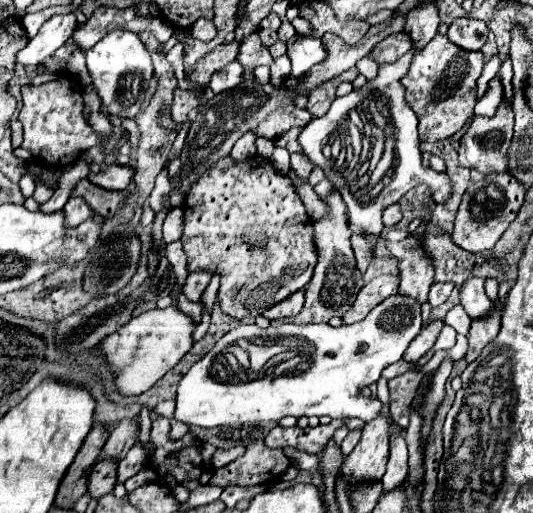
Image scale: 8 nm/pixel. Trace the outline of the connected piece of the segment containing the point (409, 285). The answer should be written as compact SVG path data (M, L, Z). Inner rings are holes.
M428 218L402 242L386 241L389 251L400 260L400 294L414 298L420 304L428 300L428 290L434 282L434 266L418 246L418 236L426 230L426 224Z

